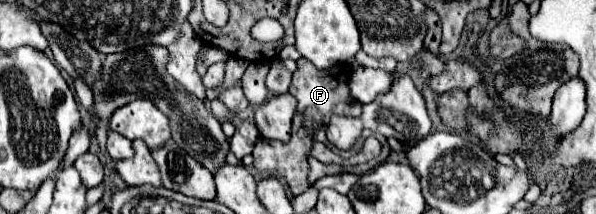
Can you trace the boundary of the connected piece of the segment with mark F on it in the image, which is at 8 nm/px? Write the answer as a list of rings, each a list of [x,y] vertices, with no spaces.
[[[299,59],[297,61],[297,71],[293,73],[291,79],[291,87],[289,93],[297,97],[299,105],[297,105],[297,113],[293,117],[293,131],[291,131],[291,139],[287,143],[283,141],[271,141],[271,139],[257,139],[255,151],[253,151],[253,167],[261,173],[261,175],[275,175],[285,179],[289,191],[293,195],[301,195],[303,191],[309,189],[309,181],[307,181],[307,153],[311,149],[311,145],[315,141],[323,141],[325,143],[325,125],[327,119],[337,113],[337,115],[349,115],[349,117],[359,117],[361,115],[361,103],[355,101],[349,95],[347,83],[345,83],[345,75],[335,77],[329,71],[319,71],[317,67],[313,67],[307,59]]]

